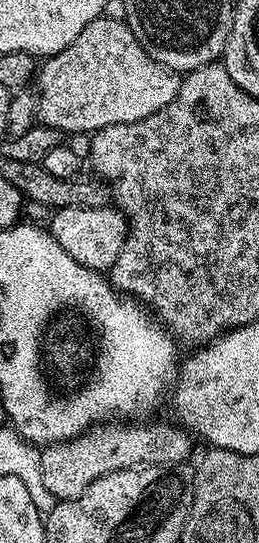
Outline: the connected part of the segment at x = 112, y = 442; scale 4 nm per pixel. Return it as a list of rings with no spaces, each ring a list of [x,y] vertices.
[[[166,423],[136,426],[140,425],[95,425],[68,443],[43,446],[40,473],[48,493],[56,501],[75,499],[102,475],[143,465],[174,465],[170,463],[182,463],[189,457],[191,436],[181,426],[169,427]]]

